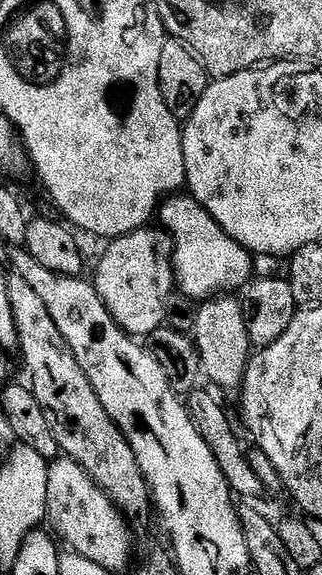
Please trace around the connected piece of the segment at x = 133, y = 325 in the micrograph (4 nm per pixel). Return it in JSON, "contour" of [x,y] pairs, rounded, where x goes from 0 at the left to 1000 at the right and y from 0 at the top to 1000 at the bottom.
{"contour":[[[506,398],[422,400],[332,423],[335,437],[298,463],[292,496],[342,550],[413,584],[481,583],[512,565],[522,529],[540,517],[547,478],[534,468],[534,414]]]}

